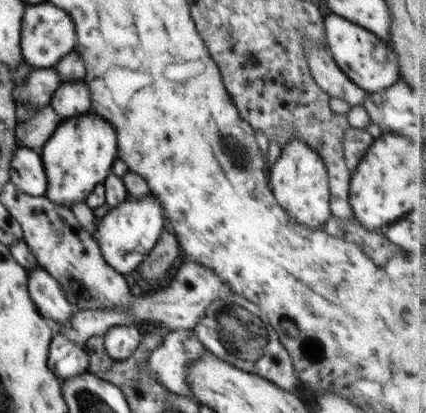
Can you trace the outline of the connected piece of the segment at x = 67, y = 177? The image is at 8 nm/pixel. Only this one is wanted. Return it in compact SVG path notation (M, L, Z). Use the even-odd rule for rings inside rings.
M91 111L62 121L40 153L47 176L45 196L54 203L69 207L82 203L112 173L112 165L118 158L117 149L116 130L100 115Z

